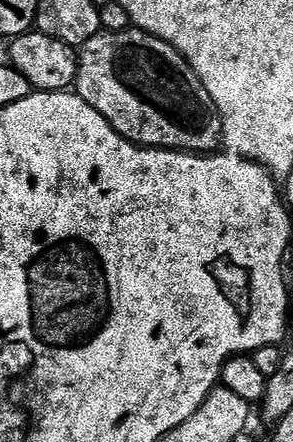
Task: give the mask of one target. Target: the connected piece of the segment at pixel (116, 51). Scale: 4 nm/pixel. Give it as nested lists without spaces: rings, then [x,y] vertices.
[[[139,29],[104,31],[78,49],[75,94],[98,109],[123,139],[139,147],[207,155],[221,150],[224,130],[218,109],[194,69],[166,41]]]

